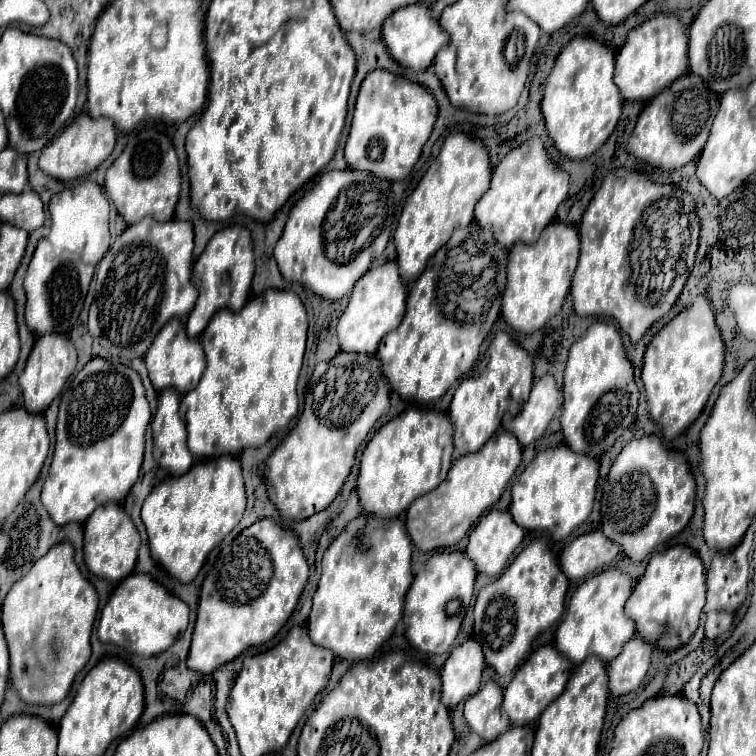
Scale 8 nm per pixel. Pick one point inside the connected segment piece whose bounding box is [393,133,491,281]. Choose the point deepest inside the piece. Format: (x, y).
(444, 199)

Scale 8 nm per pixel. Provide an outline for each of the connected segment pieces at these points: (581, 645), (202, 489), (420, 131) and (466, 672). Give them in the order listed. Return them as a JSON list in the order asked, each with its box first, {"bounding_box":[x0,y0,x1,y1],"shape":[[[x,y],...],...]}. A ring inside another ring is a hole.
[{"bounding_box":[555,569,635,665],"shape":[[[607,569],[599,575],[589,577],[569,599],[567,613],[557,627],[555,647],[575,665],[579,665],[589,655],[597,655],[603,663],[611,663],[611,659],[619,655],[623,643],[627,643],[635,635],[635,623],[623,613],[623,605],[629,599],[631,591],[633,579],[619,569]]]},{"bounding_box":[141,455,245,583],"shape":[[[221,455],[199,461],[187,475],[161,481],[143,503],[141,519],[149,535],[151,557],[175,579],[189,583],[203,567],[209,551],[229,535],[245,513],[245,483],[239,459]]]},{"bounding_box":[345,69,437,181],"shape":[[[373,69],[359,87],[353,123],[345,145],[345,161],[351,169],[371,171],[387,181],[405,179],[417,163],[421,149],[431,135],[435,119],[437,101],[423,85],[411,83],[385,69]],[[373,141],[379,143],[377,159],[371,159],[375,155],[375,151],[369,149]]]},{"bounding_box":[441,639,483,707],"shape":[[[467,639],[463,645],[455,647],[441,669],[443,703],[447,707],[455,707],[459,701],[477,693],[483,667],[483,651],[475,639]]]}]

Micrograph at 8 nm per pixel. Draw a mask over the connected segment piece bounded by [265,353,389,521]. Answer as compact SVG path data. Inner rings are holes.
M337 353L331 361L319 363L307 383L305 405L297 425L279 443L265 463L265 479L271 487L269 499L275 503L285 519L307 519L331 505L341 491L353 463L357 449L367 439L371 427L389 411L389 383L381 373L381 363L367 353Z

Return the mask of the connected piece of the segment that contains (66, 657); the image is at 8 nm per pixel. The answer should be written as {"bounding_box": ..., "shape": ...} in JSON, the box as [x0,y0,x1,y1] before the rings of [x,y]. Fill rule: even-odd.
{"bounding_box":[1,541,97,705],"shape":[[[69,541],[51,547],[23,579],[13,583],[1,607],[1,623],[9,643],[11,683],[25,703],[55,705],[67,697],[75,675],[91,655],[89,637],[97,605],[97,591],[81,575]]]}

